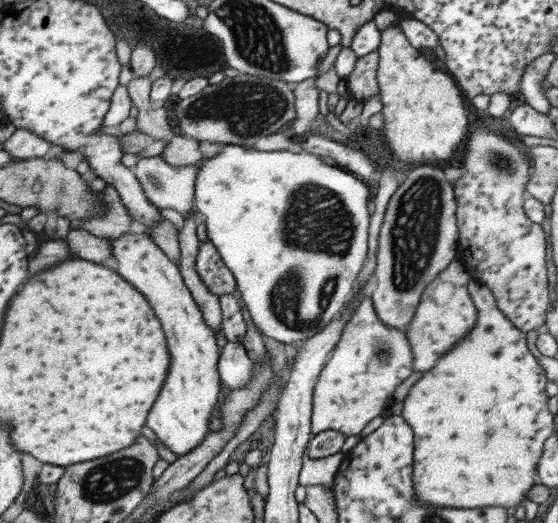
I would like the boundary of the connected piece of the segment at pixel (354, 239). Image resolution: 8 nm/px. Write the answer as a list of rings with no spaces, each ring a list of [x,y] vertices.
[[[225,145],[214,157],[201,161],[195,172],[193,186],[193,204],[202,222],[205,222],[207,239],[215,246],[224,266],[228,267],[235,280],[235,288],[239,290],[240,298],[246,312],[257,330],[276,342],[288,345],[295,340],[304,341],[320,332],[326,324],[339,315],[350,300],[356,286],[358,272],[366,260],[366,230],[368,230],[368,210],[366,201],[368,191],[365,181],[343,170],[339,166],[326,165],[317,159],[317,155],[296,150],[280,150],[278,152],[259,152],[246,150],[239,145]]]

